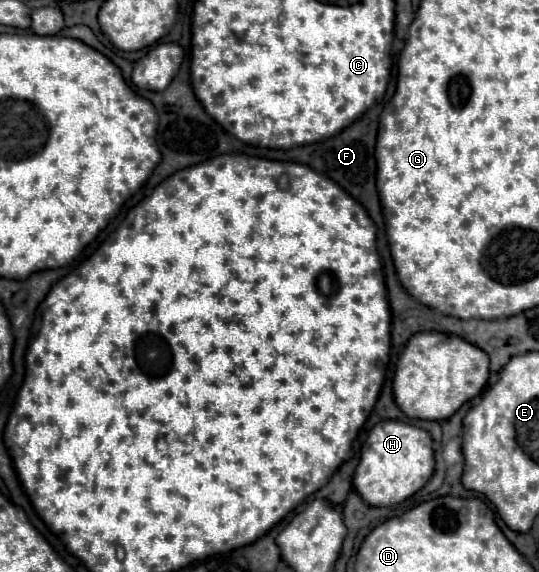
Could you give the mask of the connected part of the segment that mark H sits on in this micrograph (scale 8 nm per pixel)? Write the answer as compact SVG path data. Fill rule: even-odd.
M383 420L373 426L353 476L353 486L369 506L393 506L419 492L435 470L433 440L429 432L399 422Z

